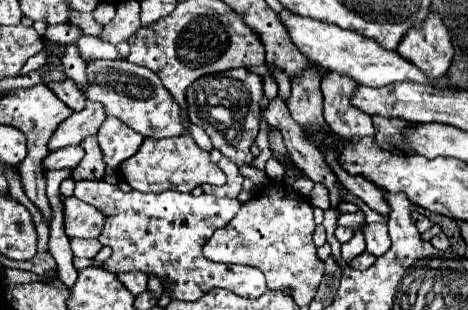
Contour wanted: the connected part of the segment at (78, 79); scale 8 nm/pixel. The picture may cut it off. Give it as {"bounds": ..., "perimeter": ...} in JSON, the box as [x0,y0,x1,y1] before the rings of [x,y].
{"bounds":[62,41,88,93],"perimeter":[[[76,41],[66,45],[62,63],[64,63],[66,75],[68,75],[68,77],[78,85],[78,89],[84,93],[84,91],[88,89],[88,81],[86,81],[86,79],[88,79],[88,77],[86,77],[86,67],[88,67],[88,63],[80,57],[80,53],[78,53],[78,43],[76,43]]]}

